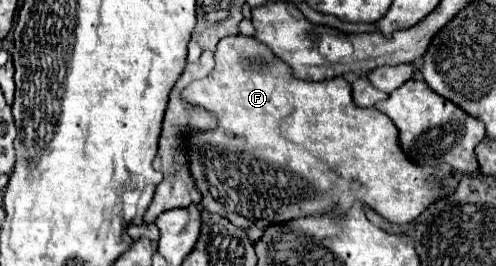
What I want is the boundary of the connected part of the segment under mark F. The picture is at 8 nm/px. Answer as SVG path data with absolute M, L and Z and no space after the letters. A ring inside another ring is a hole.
M240 34L222 38L214 58L214 72L192 82L182 92L186 102L212 110L218 116L216 130L206 134L196 132L188 140L190 172L202 192L202 206L206 210L228 216L228 220L240 228L266 228L268 224L284 224L300 216L342 216L350 210L354 200L360 200L388 222L406 224L442 198L452 168L416 166L408 160L400 150L394 122L376 108L356 108L346 78L340 76L324 82L300 80L266 44ZM352 182L358 182L360 188L352 188Z

